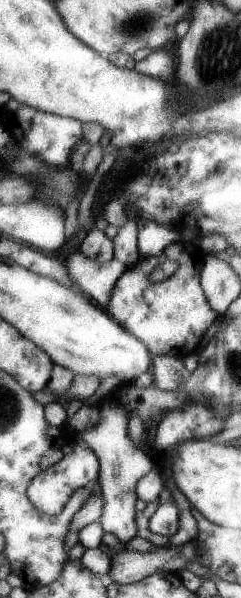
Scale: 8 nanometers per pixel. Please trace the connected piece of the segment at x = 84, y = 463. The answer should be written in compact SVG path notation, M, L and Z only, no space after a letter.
M74 441L74 444L75 450L70 455L65 455L59 462L51 465L32 480L28 495L33 504L44 513L58 515L77 489L87 487L90 482L98 480L101 468L97 453L83 441Z

